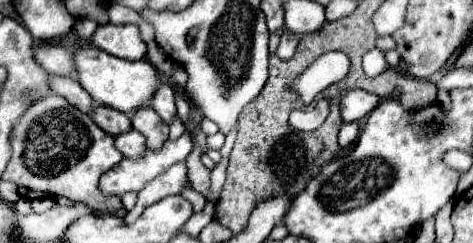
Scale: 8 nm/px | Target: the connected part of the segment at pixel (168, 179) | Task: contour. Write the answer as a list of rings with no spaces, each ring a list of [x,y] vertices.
[[[185,162],[173,164],[167,172],[163,172],[161,176],[157,176],[153,182],[149,182],[149,184],[137,194],[137,204],[135,204],[135,208],[125,214],[127,224],[131,224],[149,204],[155,204],[155,202],[163,200],[165,196],[181,194],[183,188],[187,186],[187,182],[189,182],[189,178],[187,178],[187,166],[185,166]]]

